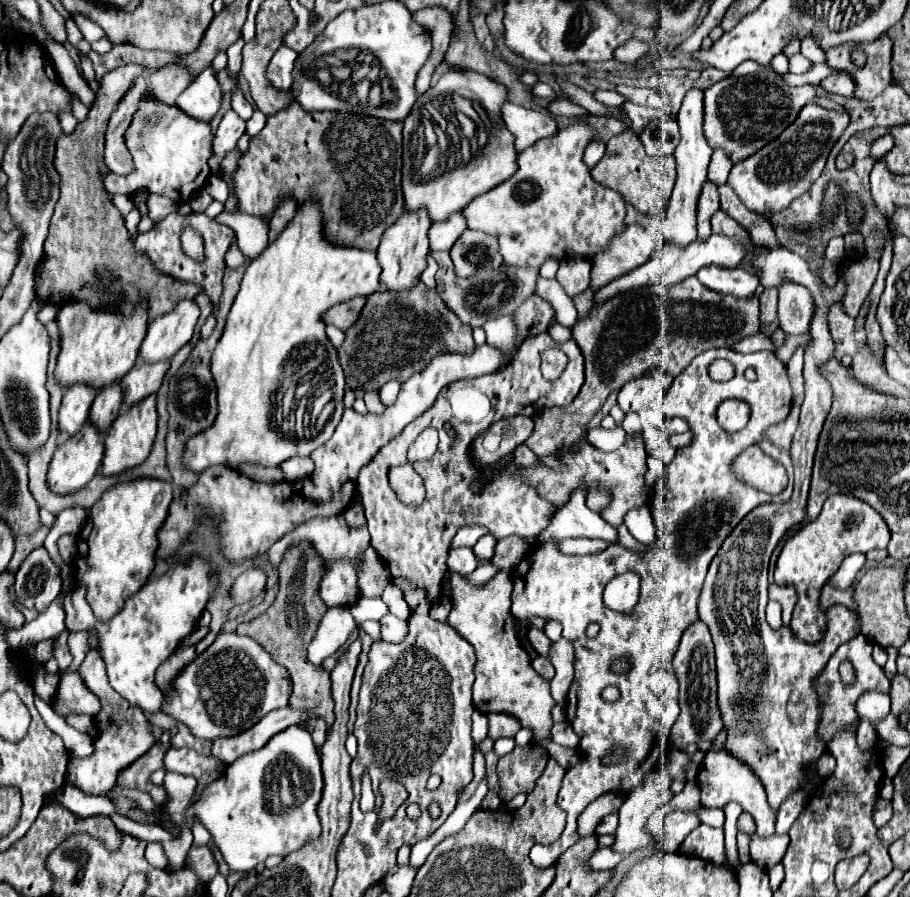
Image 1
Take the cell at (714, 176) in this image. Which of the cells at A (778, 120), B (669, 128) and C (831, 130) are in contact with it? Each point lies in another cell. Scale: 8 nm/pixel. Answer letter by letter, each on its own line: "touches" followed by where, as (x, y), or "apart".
A: touches (725, 153)
B: apart
C: touches (728, 173)

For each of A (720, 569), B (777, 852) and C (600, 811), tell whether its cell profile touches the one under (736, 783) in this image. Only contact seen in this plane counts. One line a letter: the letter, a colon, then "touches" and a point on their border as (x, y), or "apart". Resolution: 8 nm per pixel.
A: touches (753, 773)
B: touches (764, 837)
C: apart

